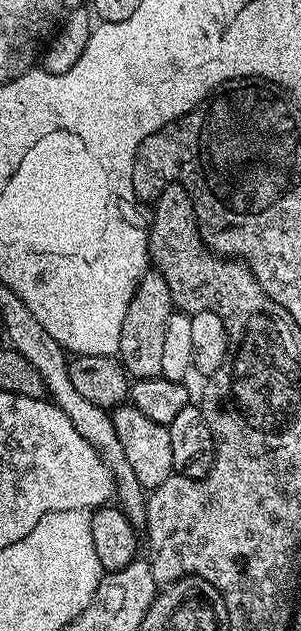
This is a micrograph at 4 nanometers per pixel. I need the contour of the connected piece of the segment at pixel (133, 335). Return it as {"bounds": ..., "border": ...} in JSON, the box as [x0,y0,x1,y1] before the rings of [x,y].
{"bounds":[118,271,173,381],"border":[[[154,271],[144,272],[137,283],[137,291],[133,291],[133,299],[129,299],[129,307],[121,319],[121,339],[119,340],[118,358],[127,370],[128,378],[140,381],[157,377],[161,374],[163,361],[165,322],[173,312],[173,302],[169,283],[161,274]]]}

